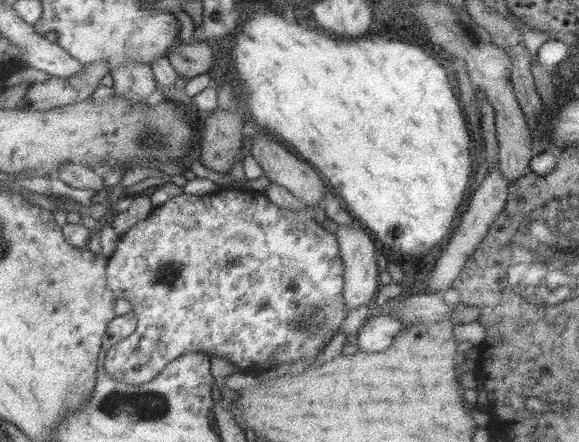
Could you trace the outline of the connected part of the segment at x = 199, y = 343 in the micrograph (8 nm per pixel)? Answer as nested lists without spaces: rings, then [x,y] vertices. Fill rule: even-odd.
[[[223,186],[217,192],[205,195],[189,195],[181,192],[163,204],[153,207],[148,216],[137,221],[129,230],[118,237],[113,254],[107,258],[106,285],[116,299],[126,299],[132,312],[136,315],[136,328],[125,339],[119,340],[105,353],[103,369],[123,384],[138,386],[151,381],[170,361],[183,353],[203,351],[208,355],[219,355],[235,365],[239,372],[274,371],[281,363],[289,361],[311,362],[321,352],[328,341],[341,331],[347,309],[343,303],[343,265],[336,242],[336,235],[327,232],[321,224],[313,220],[308,212],[294,211],[271,203],[261,192],[240,189],[234,186]]]

